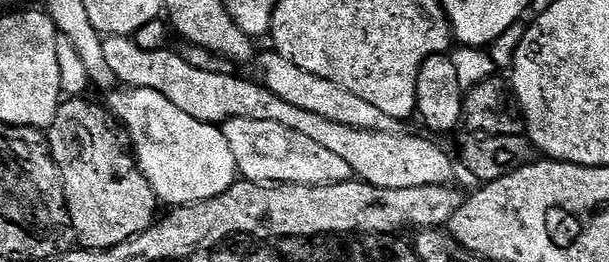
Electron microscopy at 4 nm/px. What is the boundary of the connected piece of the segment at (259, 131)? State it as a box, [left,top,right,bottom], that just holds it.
[221,118,353,186]

